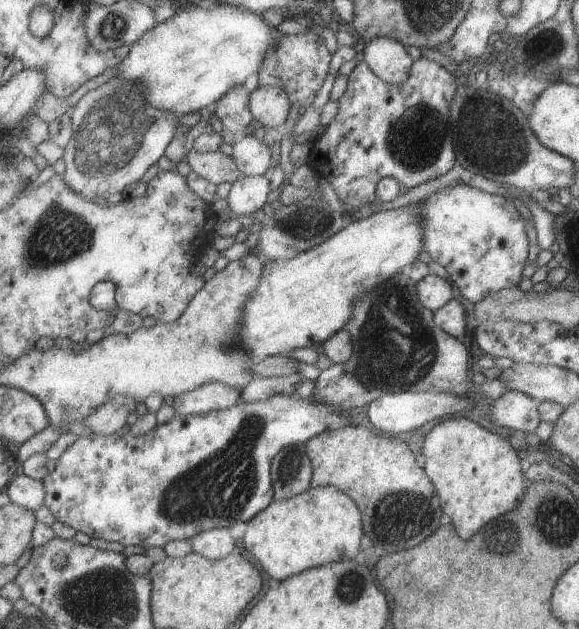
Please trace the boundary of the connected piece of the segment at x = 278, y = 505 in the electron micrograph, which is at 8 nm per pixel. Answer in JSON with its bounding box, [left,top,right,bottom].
[243,486,364,581]

